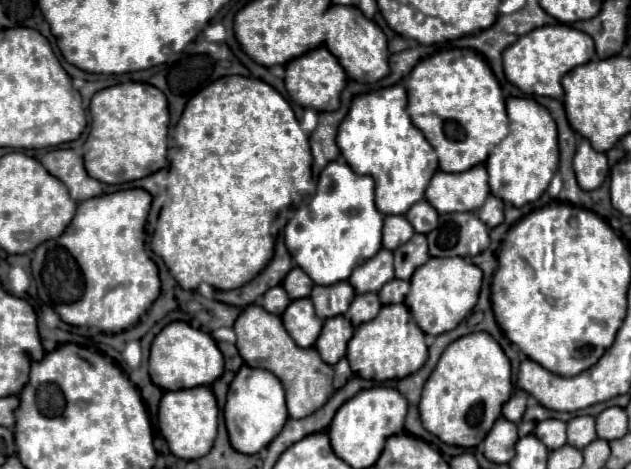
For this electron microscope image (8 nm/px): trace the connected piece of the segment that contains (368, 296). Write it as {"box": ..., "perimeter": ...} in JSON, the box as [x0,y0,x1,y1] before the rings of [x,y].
{"box":[344,293,382,327],"perimeter":[[[358,293],[354,297],[348,313],[344,313],[344,317],[348,317],[348,321],[352,321],[352,325],[358,327],[360,323],[366,323],[372,317],[376,317],[380,307],[382,307],[382,303],[378,299],[378,293]]]}

